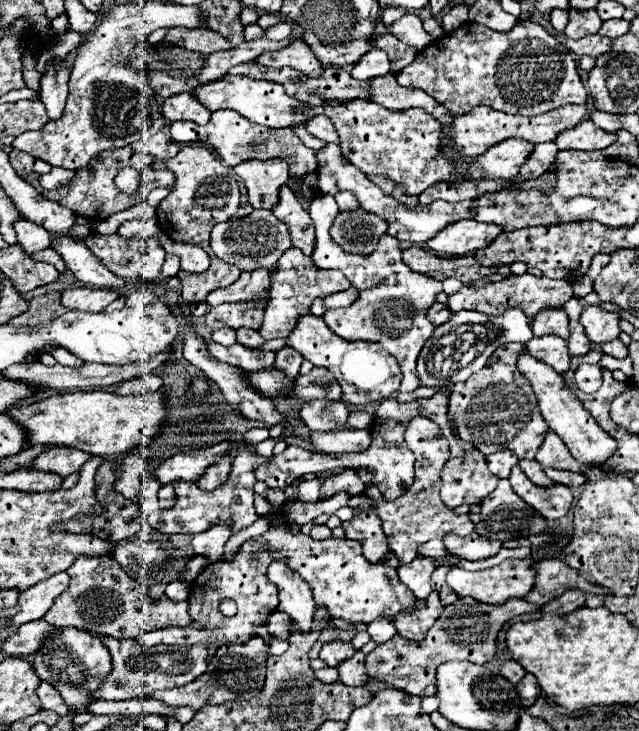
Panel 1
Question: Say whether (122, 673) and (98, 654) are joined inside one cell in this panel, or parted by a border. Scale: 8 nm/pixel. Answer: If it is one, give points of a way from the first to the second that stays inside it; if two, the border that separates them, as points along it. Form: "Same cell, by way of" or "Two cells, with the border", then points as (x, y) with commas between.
Two cells, with the border (96, 699), (93, 694), (101, 689), (101, 686), (105, 684), (105, 678), (108, 678), (113, 669), (110, 652), (101, 642), (101, 636)

